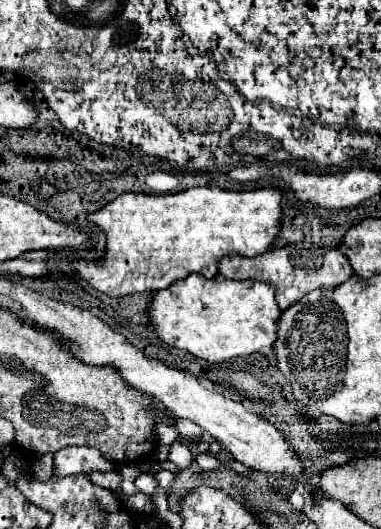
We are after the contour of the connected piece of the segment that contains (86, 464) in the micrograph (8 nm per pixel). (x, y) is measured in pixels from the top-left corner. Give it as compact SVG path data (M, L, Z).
M62 448L54 454L54 474L70 476L78 472L120 472L122 466L106 462L94 448Z

